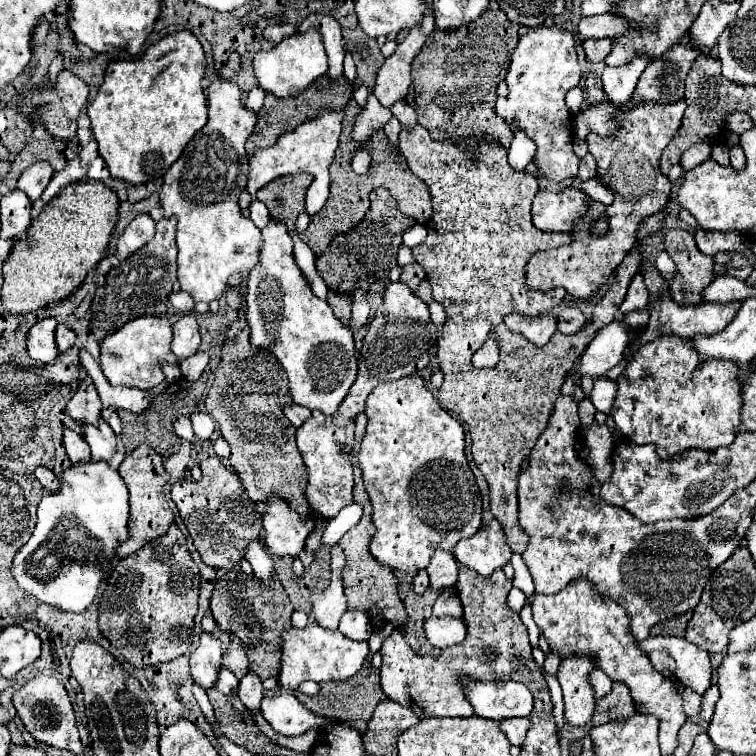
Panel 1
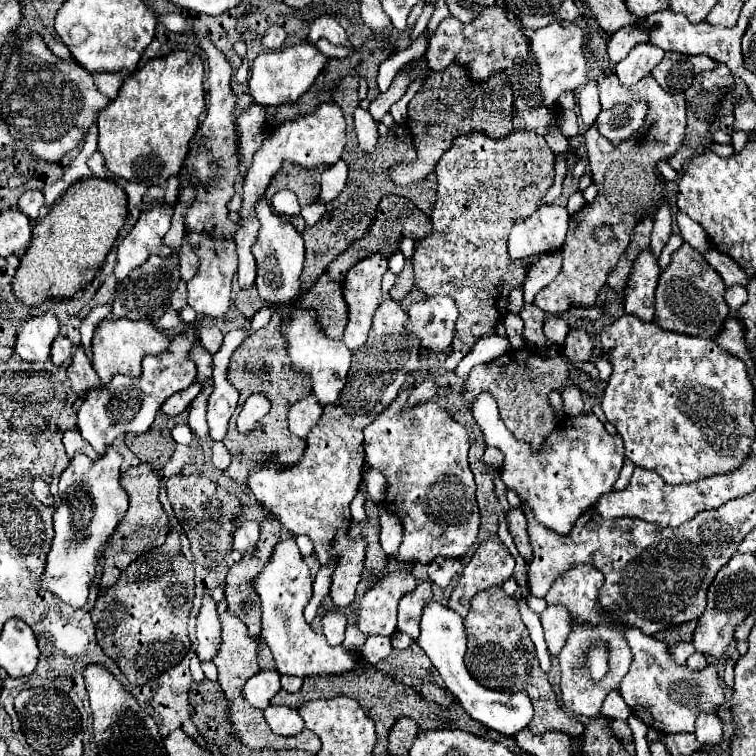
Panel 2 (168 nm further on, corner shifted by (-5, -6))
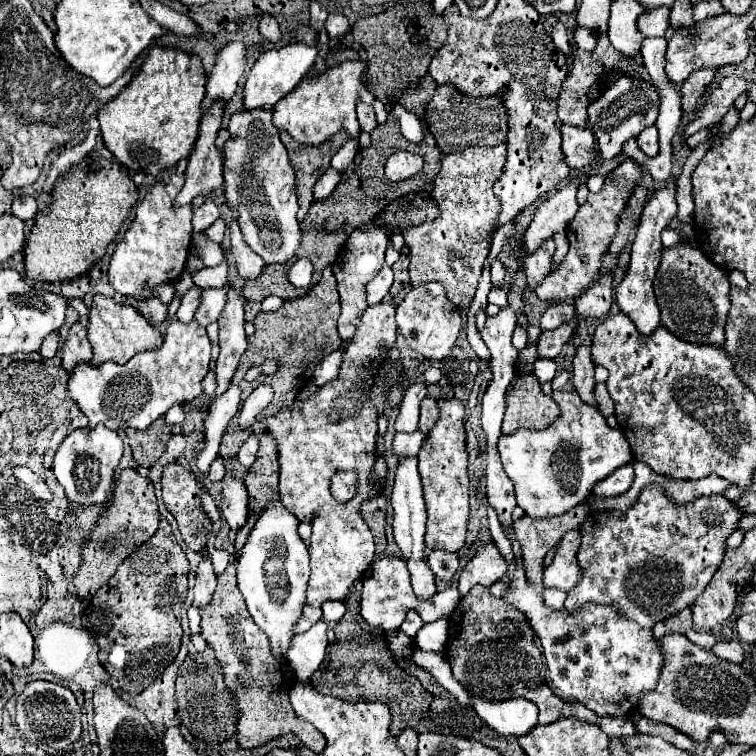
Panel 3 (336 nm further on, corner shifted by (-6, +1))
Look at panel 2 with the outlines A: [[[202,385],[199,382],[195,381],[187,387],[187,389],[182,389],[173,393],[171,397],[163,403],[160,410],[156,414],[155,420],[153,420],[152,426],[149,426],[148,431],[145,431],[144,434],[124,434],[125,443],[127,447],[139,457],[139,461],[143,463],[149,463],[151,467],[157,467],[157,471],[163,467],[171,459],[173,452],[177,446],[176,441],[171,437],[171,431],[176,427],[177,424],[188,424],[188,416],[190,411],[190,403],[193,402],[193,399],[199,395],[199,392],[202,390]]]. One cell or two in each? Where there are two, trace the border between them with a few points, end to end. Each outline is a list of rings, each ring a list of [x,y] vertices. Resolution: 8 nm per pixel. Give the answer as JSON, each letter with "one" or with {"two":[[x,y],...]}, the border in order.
{"A":{"two":[[189,406],[173,415],[167,414],[162,409],[160,410]]}}

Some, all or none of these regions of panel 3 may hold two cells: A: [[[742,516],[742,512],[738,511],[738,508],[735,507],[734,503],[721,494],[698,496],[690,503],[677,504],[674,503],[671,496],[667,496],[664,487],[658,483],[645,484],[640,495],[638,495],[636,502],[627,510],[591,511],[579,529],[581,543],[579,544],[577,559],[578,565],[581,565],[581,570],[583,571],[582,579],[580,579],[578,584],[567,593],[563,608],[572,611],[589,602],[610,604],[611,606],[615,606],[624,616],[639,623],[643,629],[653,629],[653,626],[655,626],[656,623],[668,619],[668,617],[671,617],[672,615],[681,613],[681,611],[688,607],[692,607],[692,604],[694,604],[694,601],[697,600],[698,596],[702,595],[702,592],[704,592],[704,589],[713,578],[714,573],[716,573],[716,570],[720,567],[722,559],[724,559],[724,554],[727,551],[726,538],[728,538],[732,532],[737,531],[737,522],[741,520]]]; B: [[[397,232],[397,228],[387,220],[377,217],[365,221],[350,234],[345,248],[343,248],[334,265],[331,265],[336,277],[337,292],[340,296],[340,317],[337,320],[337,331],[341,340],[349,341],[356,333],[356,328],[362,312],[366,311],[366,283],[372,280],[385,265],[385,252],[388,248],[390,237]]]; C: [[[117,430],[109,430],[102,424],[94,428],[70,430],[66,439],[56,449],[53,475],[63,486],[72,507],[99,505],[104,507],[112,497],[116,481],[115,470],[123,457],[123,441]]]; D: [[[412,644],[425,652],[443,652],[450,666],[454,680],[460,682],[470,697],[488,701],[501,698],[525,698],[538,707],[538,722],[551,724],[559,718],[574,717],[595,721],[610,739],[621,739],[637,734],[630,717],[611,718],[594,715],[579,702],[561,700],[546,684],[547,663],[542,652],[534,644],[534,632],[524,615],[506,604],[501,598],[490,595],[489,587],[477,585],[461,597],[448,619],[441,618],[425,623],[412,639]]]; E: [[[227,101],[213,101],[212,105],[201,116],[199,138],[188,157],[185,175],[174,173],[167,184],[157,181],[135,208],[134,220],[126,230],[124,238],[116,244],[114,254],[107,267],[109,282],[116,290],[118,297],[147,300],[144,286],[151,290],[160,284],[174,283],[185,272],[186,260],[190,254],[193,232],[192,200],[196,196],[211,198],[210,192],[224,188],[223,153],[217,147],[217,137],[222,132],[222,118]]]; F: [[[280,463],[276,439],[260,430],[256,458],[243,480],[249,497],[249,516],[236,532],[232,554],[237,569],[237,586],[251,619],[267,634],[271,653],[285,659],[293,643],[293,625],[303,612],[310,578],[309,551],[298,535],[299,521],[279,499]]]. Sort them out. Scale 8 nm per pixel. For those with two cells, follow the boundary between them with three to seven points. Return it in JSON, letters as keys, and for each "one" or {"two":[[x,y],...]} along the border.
{"A":"one","B":"one","C":"one","D":{"two":[[447,619],[448,635],[443,651]]},"E":{"two":[[185,175],[183,185],[173,202],[177,206],[191,203]]},"F":{"two":[[278,499],[272,499],[259,512],[235,560]]}}

